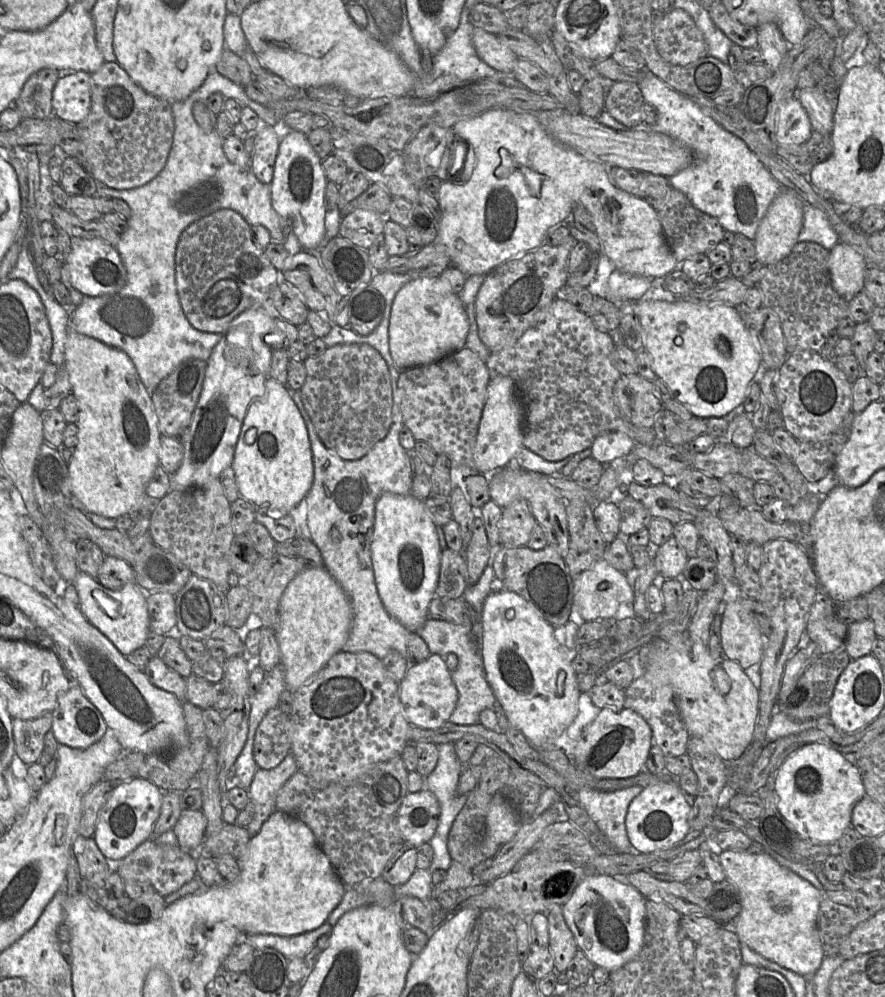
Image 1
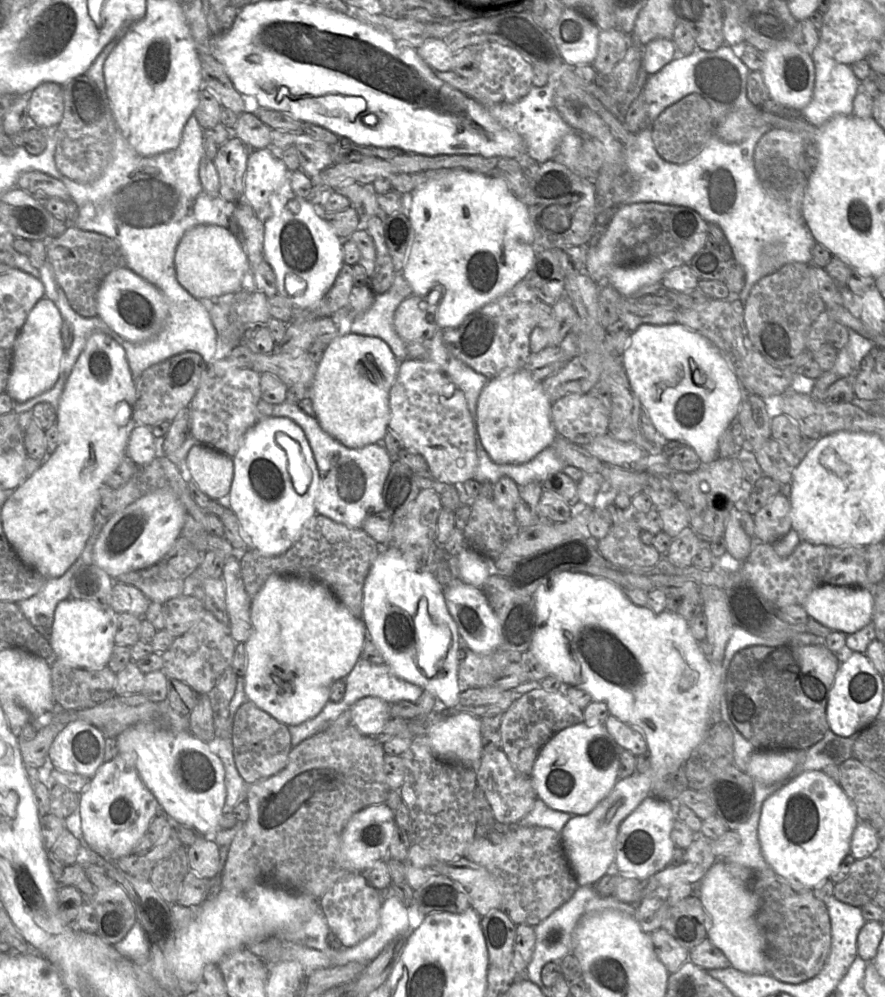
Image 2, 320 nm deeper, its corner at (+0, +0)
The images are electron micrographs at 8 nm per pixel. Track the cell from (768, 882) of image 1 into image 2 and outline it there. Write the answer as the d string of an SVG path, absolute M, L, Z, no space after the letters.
M717 860L700 885L707 914L707 937L728 958L732 967L748 974L767 974L766 944L757 924L759 902L751 889L753 870Z

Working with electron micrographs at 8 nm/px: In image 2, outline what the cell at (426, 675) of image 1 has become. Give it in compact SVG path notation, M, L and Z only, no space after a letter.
M365 697L356 701L350 708L351 724L366 736L380 733L391 718L390 703L378 697Z

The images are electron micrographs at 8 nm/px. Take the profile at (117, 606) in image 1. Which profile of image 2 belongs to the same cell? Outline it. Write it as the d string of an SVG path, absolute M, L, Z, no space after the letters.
M69 597L56 607L49 643L66 666L97 670L107 667L117 629L117 614L111 608L102 608L91 602Z

